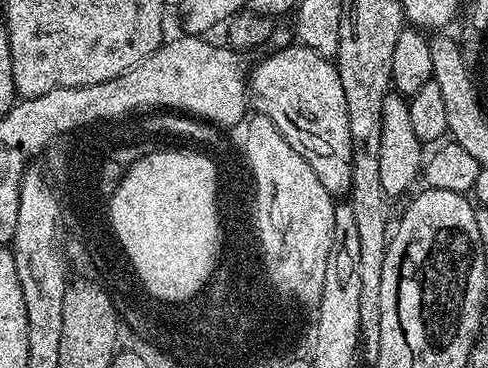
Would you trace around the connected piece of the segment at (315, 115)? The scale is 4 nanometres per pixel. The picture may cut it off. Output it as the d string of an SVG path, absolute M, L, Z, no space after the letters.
M290 43L283 49L270 52L270 57L265 57L257 65L257 70L252 70L251 76L248 78L249 96L251 105L260 116L271 119L271 123L275 123L275 127L283 135L283 139L287 139L287 143L291 143L291 147L295 147L295 151L299 151L299 155L303 155L303 159L307 159L307 163L311 167L311 171L315 171L315 175L319 179L319 183L323 183L323 187L328 193L334 195L348 194L351 187L351 173L353 171L353 148L351 147L351 126L347 123L347 99L343 96L343 83L339 80L339 71L336 64L330 58L319 55L315 51L311 51L305 45L300 43Z

